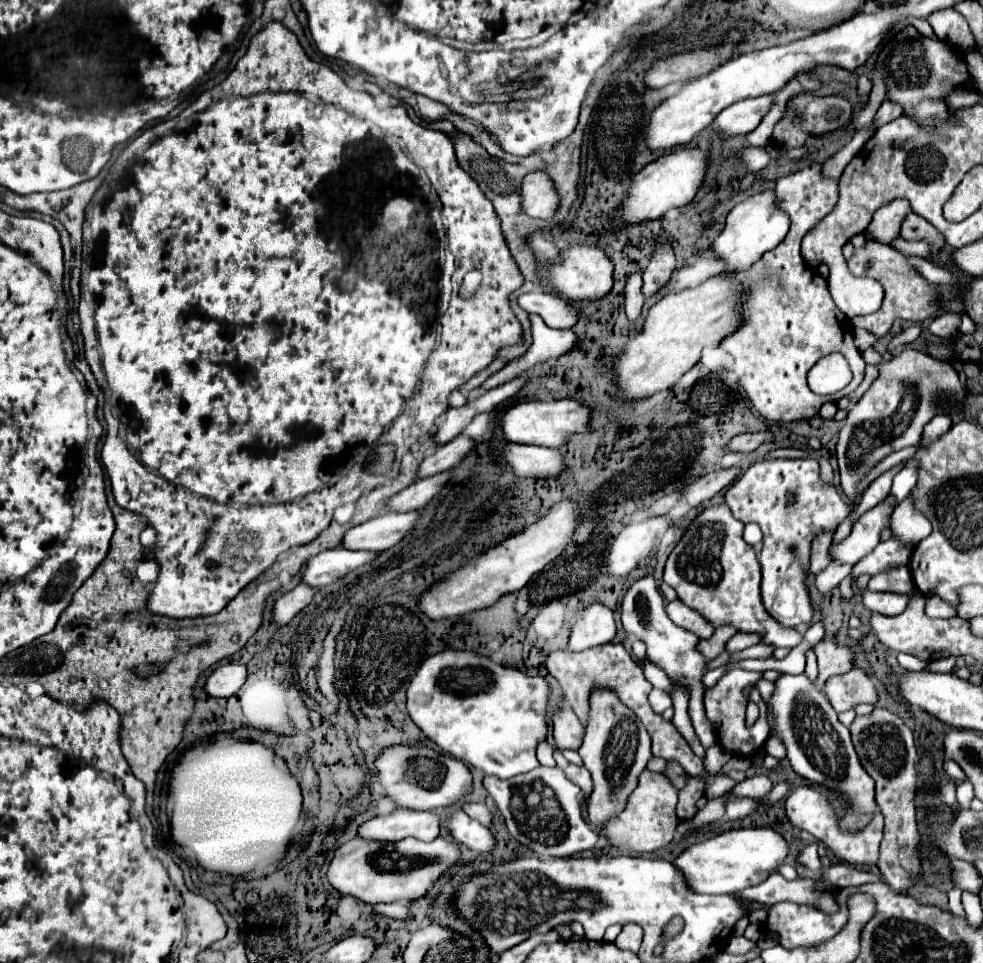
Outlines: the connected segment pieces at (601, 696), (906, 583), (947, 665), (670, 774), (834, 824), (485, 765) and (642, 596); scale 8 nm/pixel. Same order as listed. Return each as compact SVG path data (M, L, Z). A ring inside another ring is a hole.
M593 687L589 695L587 733L579 755L595 783L595 791L589 799L589 821L595 831L601 831L603 823L625 809L629 795L637 787L637 779L651 759L651 737L641 719L621 703L615 691Z
M895 567L889 571L883 571L879 575L873 575L869 579L869 591L893 591L893 593L911 593L915 583L909 567Z
M943 657L943 659L937 659L937 661L931 661L925 671L933 671L933 673L951 673L951 669L955 667L955 661L957 657Z
M673 761L667 763L663 775L665 775L677 789L681 789L681 787L687 783L687 773L685 773L685 769L683 769L679 763L673 763Z
M803 785L803 787L797 787L787 799L785 799L785 814L789 817L789 821L803 829L803 831L809 831L815 839L823 841L831 853L849 863L849 865L877 865L877 859L879 859L879 845L881 845L881 839L883 839L883 815L875 815L871 819L869 825L865 825L863 829L859 831L843 831L839 827L839 817L831 805L831 799L829 795L819 787L819 785Z
M445 649L423 661L417 675L407 689L407 711L417 727L439 745L439 749L467 765L481 769L485 775L497 775L509 779L519 773L527 773L539 767L535 757L537 745L547 741L547 703L551 685L545 677L529 675L515 667L493 663L487 657L479 657L473 651Z
M643 577L639 581L635 581L629 591L625 593L623 597L623 603L621 603L621 621L623 621L623 627L629 635L641 639L645 645L647 645L647 659L651 663L655 663L657 667L661 667L673 683L677 683L679 687L685 687L687 689L687 695L689 695L689 705L687 705L687 711L689 711L689 717L691 717L691 723L693 723L693 729L695 729L695 735L699 737L701 745L705 749L709 749L711 745L717 743L715 739L715 731L713 731L713 725L705 719L705 711L701 707L703 703L703 675L707 673L707 665L709 665L709 659L705 655L701 655L697 651L697 643L701 641L695 633L683 629L683 627L677 627L665 613L665 605L663 605L663 595L659 593L659 587L655 585L653 577Z

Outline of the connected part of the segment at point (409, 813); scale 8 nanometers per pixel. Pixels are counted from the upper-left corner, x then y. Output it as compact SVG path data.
M399 809L385 817L373 817L359 827L359 835L375 841L401 841L415 837L421 841L433 841L439 837L441 819L429 811Z

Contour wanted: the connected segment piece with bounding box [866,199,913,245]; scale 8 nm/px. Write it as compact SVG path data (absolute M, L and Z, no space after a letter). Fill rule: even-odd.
M893 199L887 205L879 207L866 231L873 235L876 241L889 245L895 237L899 237L903 219L911 213L911 205L905 199Z

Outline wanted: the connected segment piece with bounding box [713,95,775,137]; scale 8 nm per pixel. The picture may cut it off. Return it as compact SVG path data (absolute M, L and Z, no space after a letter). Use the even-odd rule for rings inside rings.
M761 95L761 97L737 101L725 111L721 111L721 115L717 115L713 127L717 127L727 137L751 133L761 123L765 113L771 109L773 101L775 95Z

